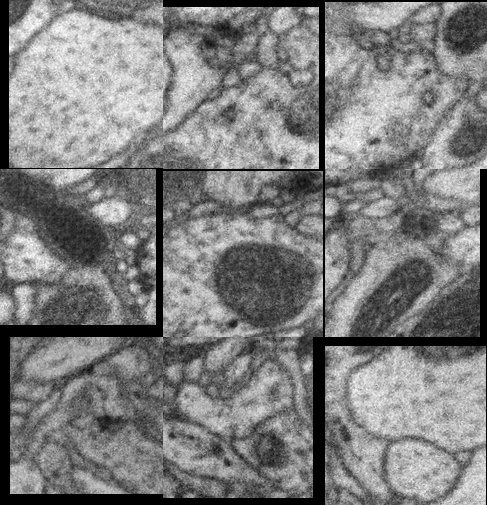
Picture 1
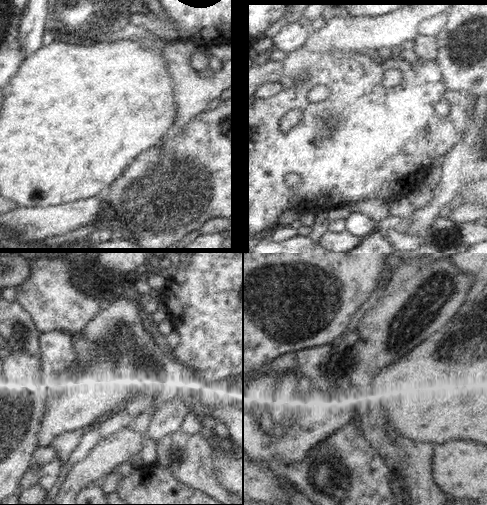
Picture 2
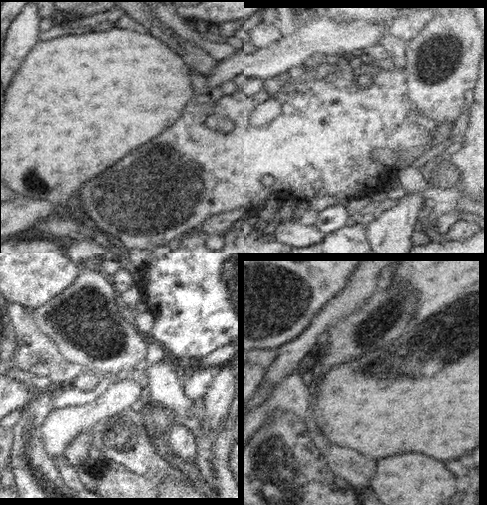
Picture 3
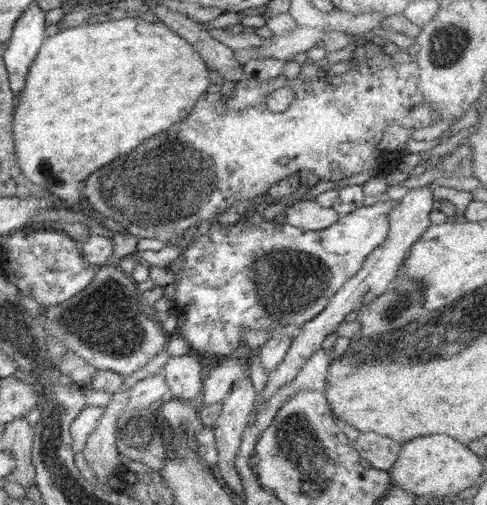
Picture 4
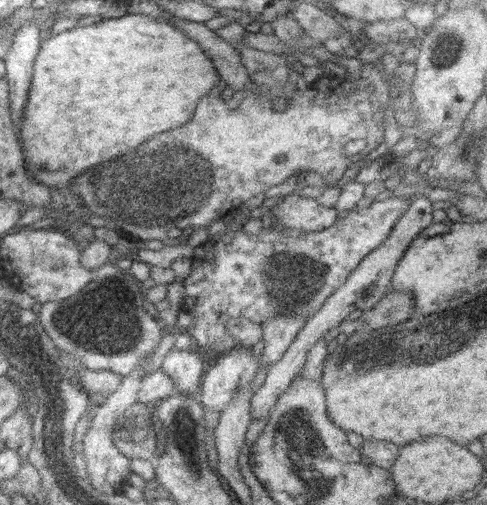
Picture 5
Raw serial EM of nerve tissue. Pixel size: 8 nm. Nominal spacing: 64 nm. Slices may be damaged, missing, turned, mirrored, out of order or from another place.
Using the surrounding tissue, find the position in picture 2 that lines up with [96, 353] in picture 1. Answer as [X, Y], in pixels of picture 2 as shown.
[124, 395]

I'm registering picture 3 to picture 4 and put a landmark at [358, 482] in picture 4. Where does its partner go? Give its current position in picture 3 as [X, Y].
[334, 500]

